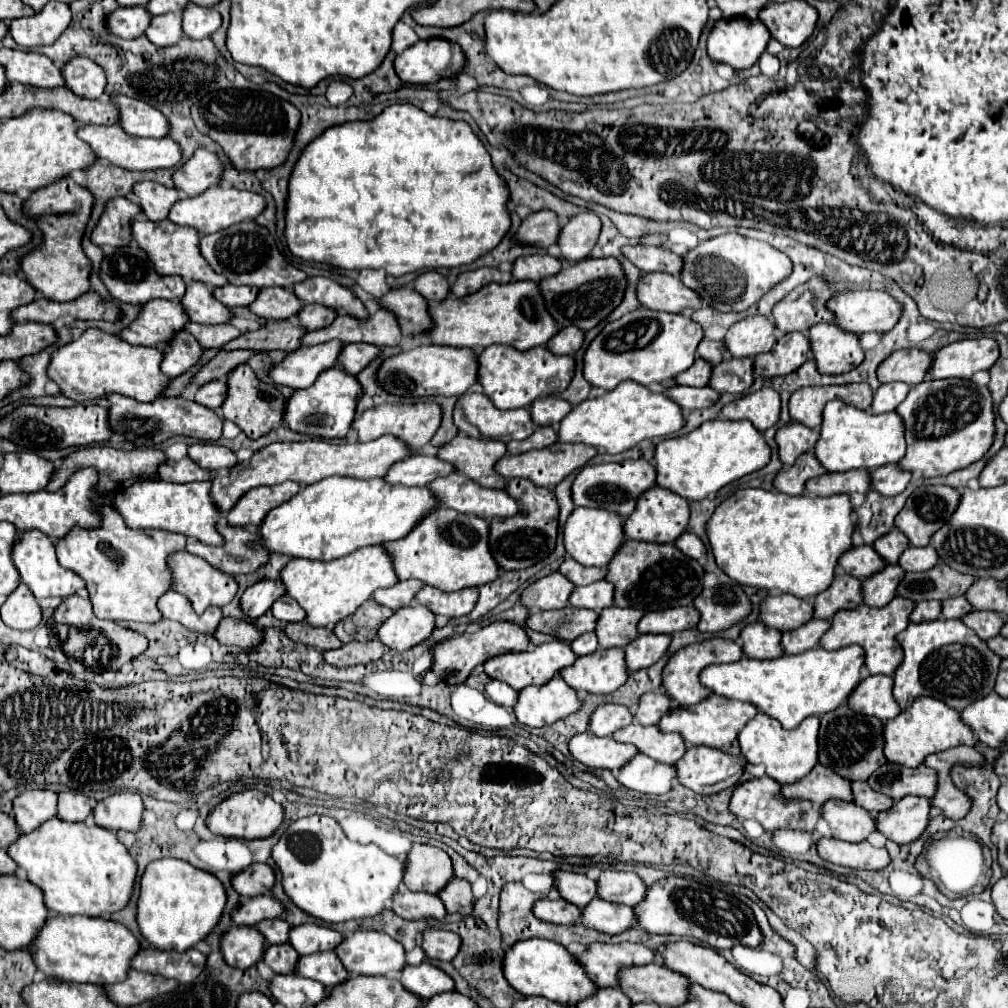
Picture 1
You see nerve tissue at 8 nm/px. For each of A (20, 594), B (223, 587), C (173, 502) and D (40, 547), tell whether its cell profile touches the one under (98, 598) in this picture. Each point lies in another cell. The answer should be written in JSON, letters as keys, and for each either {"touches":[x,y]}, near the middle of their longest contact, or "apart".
{"A":"apart","B":{"touches":[171,568]},"C":{"touches":[148,528]},"D":{"touches":[68,568]}}

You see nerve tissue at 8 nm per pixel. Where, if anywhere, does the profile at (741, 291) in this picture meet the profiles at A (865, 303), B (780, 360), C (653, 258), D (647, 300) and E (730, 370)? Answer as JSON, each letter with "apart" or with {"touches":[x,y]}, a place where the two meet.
{"A":"apart","B":"apart","C":{"touches":[682,266]},"D":{"touches":[692,289]},"E":"apart"}

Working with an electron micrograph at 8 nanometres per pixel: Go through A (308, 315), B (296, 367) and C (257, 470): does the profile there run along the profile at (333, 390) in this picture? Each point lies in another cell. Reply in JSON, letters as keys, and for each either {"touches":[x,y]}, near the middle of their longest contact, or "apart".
{"A":"apart","B":{"touches":[316,378]},"C":{"touches":[325,439]}}

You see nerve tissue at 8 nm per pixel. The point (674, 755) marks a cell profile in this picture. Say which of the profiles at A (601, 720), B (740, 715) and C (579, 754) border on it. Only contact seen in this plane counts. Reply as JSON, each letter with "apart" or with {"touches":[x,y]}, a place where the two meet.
{"A":{"touches":[620,729]},"B":{"touches":[674,732]},"C":{"touches":[627,742]}}

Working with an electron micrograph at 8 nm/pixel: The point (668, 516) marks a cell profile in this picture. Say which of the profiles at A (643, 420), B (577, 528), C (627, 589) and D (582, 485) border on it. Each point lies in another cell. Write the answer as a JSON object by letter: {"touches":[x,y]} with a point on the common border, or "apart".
{"A":"apart","B":{"touches":[624,528]},"C":{"touches":[650,541]},"D":{"touches":[639,499]}}

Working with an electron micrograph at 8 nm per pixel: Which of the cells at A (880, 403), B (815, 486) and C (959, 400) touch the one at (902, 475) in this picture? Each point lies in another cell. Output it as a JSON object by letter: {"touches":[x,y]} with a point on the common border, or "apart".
{"A":"apart","B":{"touches":[871,479]},"C":{"touches":[904,468]}}

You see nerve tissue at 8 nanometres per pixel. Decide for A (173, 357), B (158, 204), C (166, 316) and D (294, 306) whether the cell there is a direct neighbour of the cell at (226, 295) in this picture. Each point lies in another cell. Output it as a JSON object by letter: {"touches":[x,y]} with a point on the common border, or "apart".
{"A":"apart","B":"apart","C":"apart","D":{"touches":[256,297]}}

